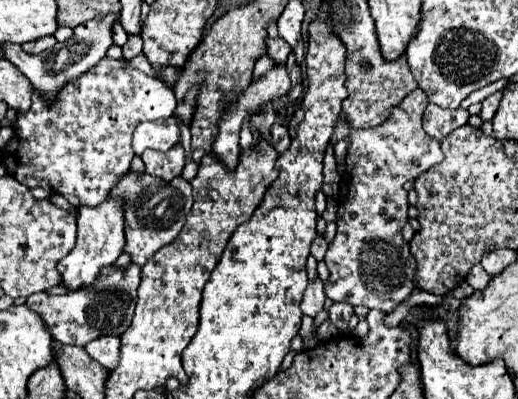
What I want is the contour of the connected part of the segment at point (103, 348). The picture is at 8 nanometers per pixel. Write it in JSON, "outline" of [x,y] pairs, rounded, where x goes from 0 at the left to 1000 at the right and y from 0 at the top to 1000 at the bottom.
{"outline":[[[193,842],[189,852],[166,862],[166,882],[205,927],[216,927],[228,912],[228,877],[232,877],[232,852],[224,842]]]}

